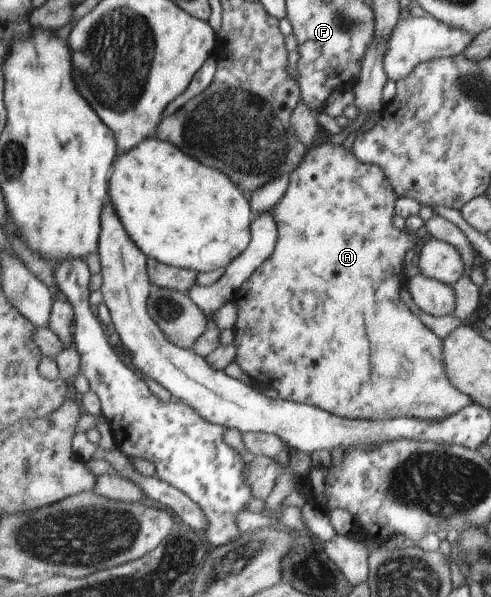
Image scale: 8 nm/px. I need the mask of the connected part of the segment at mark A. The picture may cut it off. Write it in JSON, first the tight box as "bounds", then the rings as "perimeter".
{"bounds":[232,141,471,421],"perimeter":[[[327,141],[320,145],[310,147],[303,158],[302,163],[293,174],[290,175],[290,184],[282,200],[274,207],[273,212],[278,223],[278,242],[273,255],[253,272],[247,283],[243,284],[233,295],[232,304],[234,308],[238,306],[238,317],[234,321],[235,345],[238,349],[238,359],[241,365],[247,363],[249,355],[255,355],[255,359],[263,357],[265,353],[269,355],[271,351],[281,357],[281,345],[289,345],[295,337],[303,335],[303,351],[299,351],[299,357],[303,357],[303,365],[299,367],[279,367],[279,357],[277,365],[273,367],[273,377],[271,379],[257,379],[267,385],[271,385],[278,391],[279,397],[289,399],[294,402],[304,403],[327,410],[332,414],[349,419],[385,419],[385,417],[395,417],[395,415],[407,415],[410,418],[420,420],[439,421],[449,418],[450,415],[467,407],[471,402],[468,395],[456,389],[446,375],[446,368],[442,360],[442,339],[439,338],[428,328],[417,316],[406,306],[405,297],[401,297],[399,291],[399,281],[401,281],[401,265],[405,259],[407,251],[413,251],[417,236],[411,232],[403,233],[403,230],[395,229],[391,223],[393,217],[393,203],[399,199],[398,195],[392,190],[390,180],[386,178],[383,168],[372,163],[363,163],[355,155],[355,152],[345,149],[340,142]]]}

